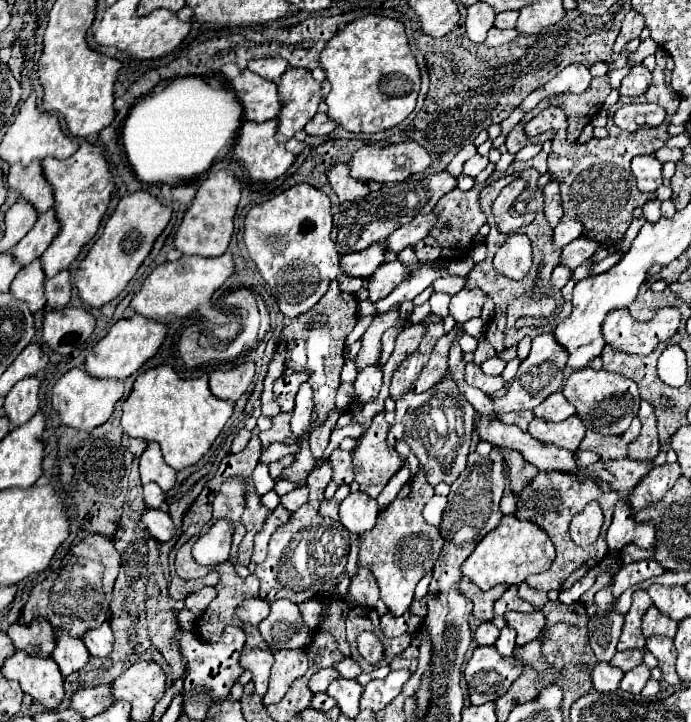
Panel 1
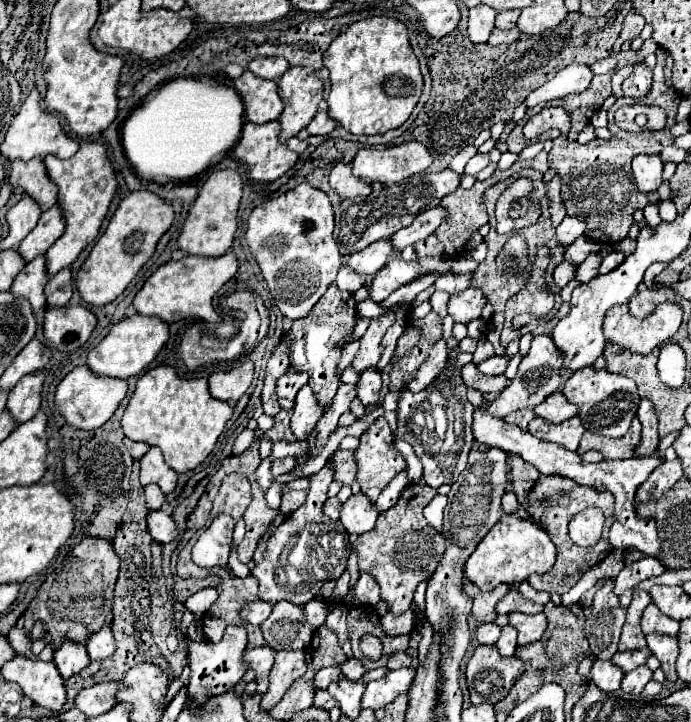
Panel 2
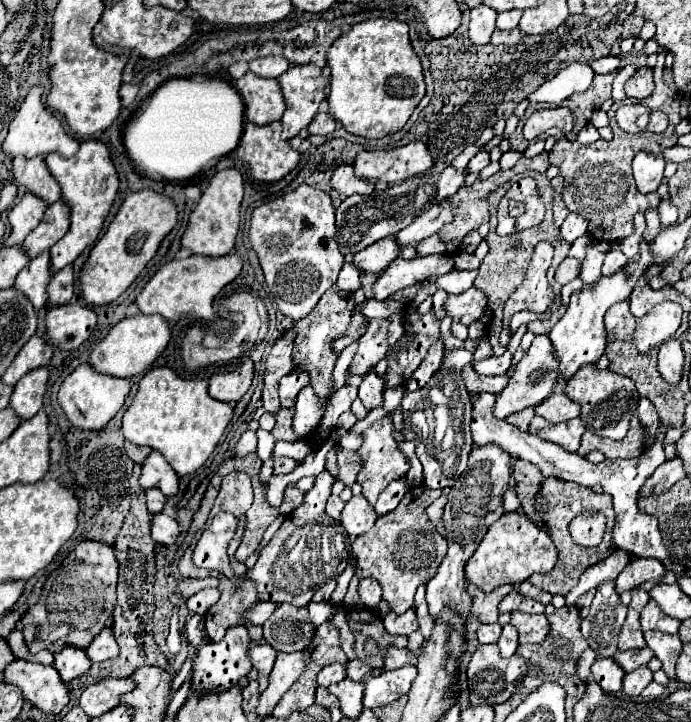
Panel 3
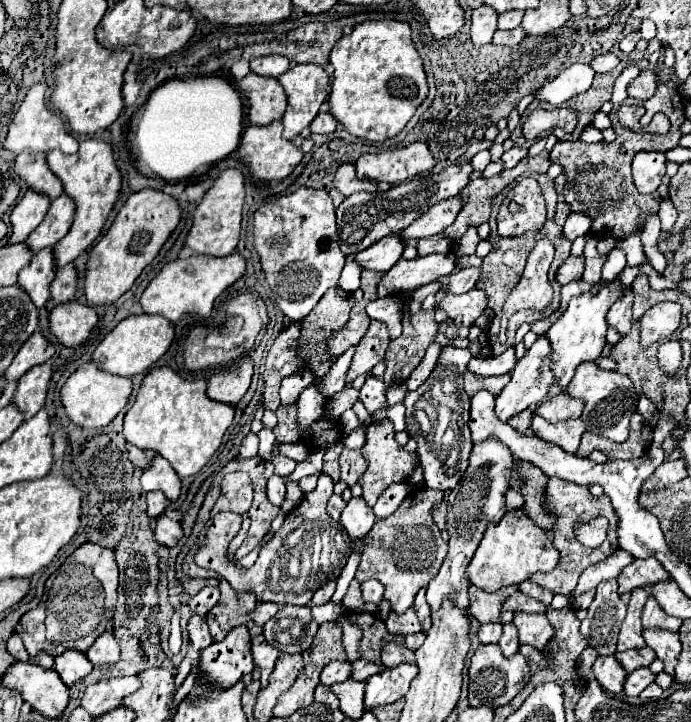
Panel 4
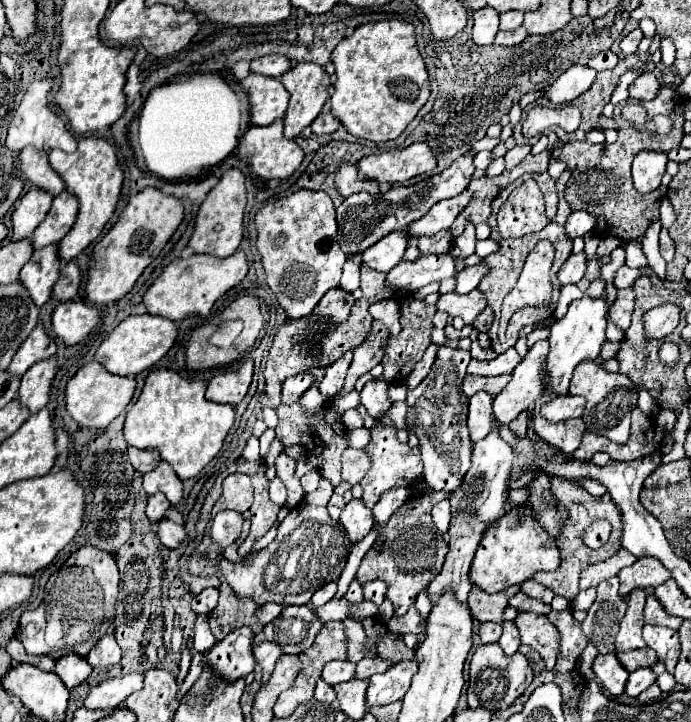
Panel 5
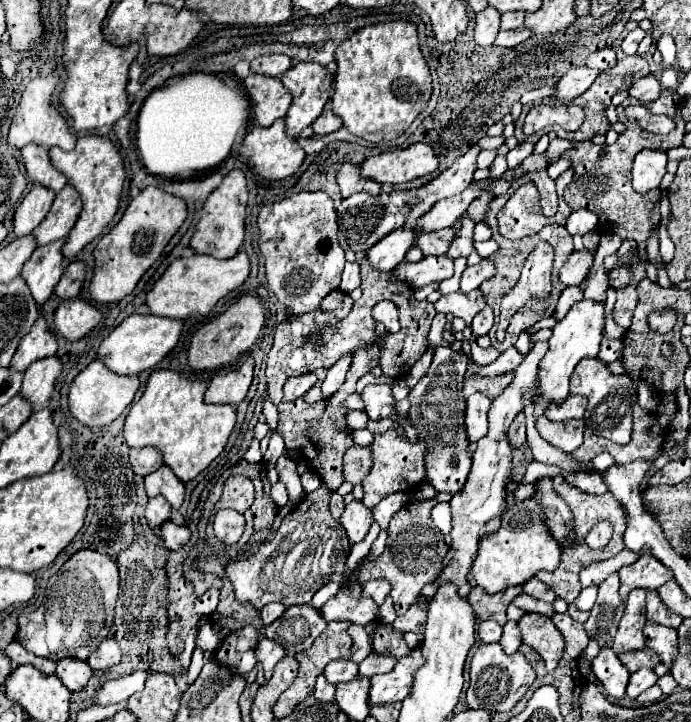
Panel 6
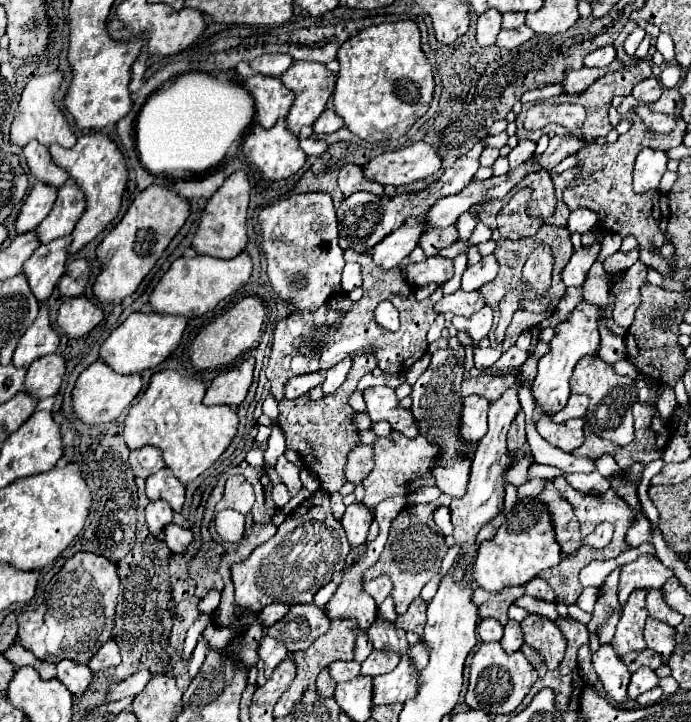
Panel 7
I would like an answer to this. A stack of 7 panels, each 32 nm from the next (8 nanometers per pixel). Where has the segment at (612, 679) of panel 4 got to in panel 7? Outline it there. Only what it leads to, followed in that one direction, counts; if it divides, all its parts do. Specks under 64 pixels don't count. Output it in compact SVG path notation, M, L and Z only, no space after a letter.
M602 644L598 648L598 652L592 654L592 664L594 670L606 690L606 694L616 700L618 704L624 704L628 700L626 688L628 688L628 680L630 680L630 672L626 668L626 664L614 654L610 644Z

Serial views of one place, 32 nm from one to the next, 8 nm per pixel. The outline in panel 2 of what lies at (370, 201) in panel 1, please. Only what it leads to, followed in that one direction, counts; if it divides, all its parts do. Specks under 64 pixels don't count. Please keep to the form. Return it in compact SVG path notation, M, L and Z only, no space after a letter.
M446 168L438 174L420 174L408 178L402 184L394 184L384 190L374 190L370 196L354 196L342 200L342 204L336 208L336 230L334 230L340 254L348 256L360 252L372 242L390 238L400 228L410 226L418 214L426 212L432 206L438 206L440 200L448 196L448 192L456 192L460 180L462 180L460 174Z

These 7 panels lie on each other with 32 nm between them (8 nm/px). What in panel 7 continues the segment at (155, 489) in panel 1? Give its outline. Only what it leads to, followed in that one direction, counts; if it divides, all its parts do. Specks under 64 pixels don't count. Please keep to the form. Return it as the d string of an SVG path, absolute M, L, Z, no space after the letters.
M158 500L156 504L148 504L146 508L146 524L148 524L148 530L150 534L156 538L156 540L162 540L162 532L168 524L172 524L172 508L170 504L164 504L164 500Z

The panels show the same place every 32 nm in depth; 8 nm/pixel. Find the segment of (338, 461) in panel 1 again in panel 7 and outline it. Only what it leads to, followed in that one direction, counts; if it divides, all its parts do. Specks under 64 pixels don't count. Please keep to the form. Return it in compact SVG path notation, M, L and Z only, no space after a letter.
M356 446L348 454L348 464L346 464L346 480L352 484L360 484L368 472L374 468L374 448L372 446Z

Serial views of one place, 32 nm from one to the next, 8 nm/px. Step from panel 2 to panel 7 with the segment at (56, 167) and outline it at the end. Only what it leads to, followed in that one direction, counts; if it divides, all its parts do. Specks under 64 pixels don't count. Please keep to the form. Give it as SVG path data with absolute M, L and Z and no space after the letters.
M102 132L78 136L78 140L72 148L62 148L60 144L52 144L50 154L52 154L52 160L58 166L64 166L64 170L68 170L68 174L80 184L82 192L86 192L88 204L72 232L74 240L68 250L70 254L76 254L82 246L86 246L90 240L94 240L118 216L120 206L122 206L122 196L126 190L126 182L128 182L128 168L124 164L124 156L120 154L118 146Z

